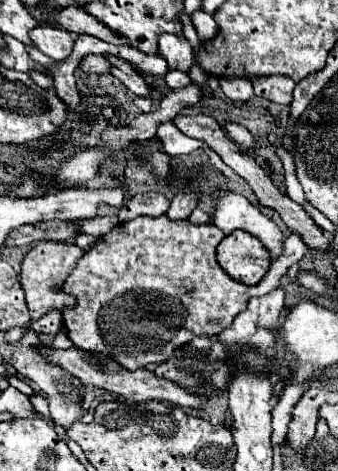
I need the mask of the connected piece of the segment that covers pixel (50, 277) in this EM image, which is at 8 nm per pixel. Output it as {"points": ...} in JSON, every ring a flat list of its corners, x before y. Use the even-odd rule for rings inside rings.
{"points":[[39,242,27,252,27,256,21,262,19,280,21,280,21,286,25,290,27,304,29,304,33,320,39,320,49,310,65,310,65,308,75,306,75,298,67,296,63,292,63,282,71,274,73,266,77,264,77,260,83,254,85,252,79,246,75,246,75,244,59,244,59,242],[53,288,59,288,59,292,53,292]]}

